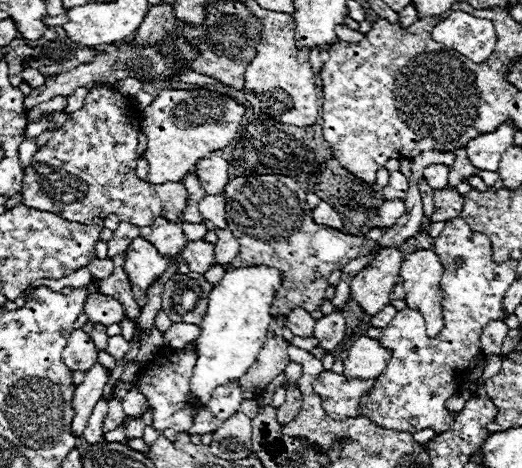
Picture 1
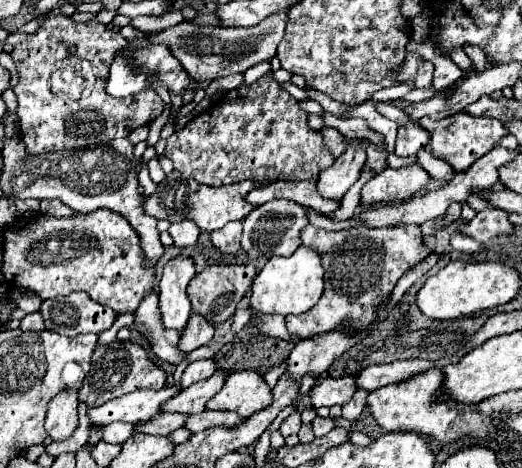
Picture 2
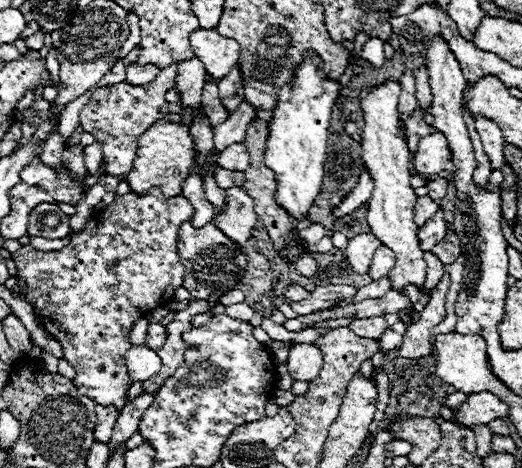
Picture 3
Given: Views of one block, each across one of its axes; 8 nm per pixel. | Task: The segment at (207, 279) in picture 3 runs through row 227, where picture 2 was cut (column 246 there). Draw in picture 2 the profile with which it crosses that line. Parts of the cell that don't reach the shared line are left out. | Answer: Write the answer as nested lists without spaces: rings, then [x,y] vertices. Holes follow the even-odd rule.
[[[170,172],[166,178],[158,184],[158,190],[150,196],[144,198],[144,210],[148,216],[154,216],[158,220],[168,220],[168,222],[180,222],[180,220],[194,220],[200,230],[212,232],[222,228],[226,222],[232,220],[244,220],[246,214],[254,208],[252,204],[244,202],[244,196],[256,188],[252,180],[244,180],[238,184],[222,186],[222,188],[210,188],[204,184],[198,184],[194,178],[182,178],[180,172]]]

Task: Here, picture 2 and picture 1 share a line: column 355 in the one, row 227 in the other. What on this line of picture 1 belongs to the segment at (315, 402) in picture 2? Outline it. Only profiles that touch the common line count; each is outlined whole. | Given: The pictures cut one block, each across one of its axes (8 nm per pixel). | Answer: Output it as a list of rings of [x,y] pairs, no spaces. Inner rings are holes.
[[[386,200],[376,210],[374,224],[378,228],[392,228],[400,216],[404,216],[404,202],[402,200]]]

